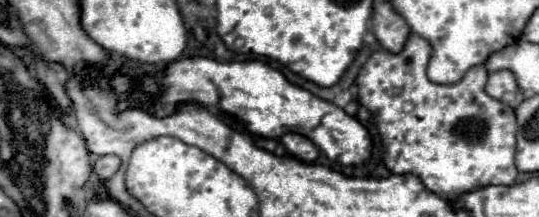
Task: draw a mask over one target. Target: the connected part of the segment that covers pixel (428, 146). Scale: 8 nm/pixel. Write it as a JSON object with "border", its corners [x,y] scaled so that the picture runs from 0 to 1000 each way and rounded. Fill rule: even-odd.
{"border":[[[764,157],[742,249],[694,240],[672,304],[660,387],[668,479],[694,525],[694,562],[705,590],[712,654],[712,756],[731,802],[772,802],[798,885],[813,903],[835,903],[835,922],[879,885],[902,857],[950,857],[961,783],[954,765],[957,710],[957,525],[946,488],[905,442],[898,396],[905,369],[902,313],[879,304],[850,387],[805,387],[790,350],[790,295],[798,267],[798,203]]]}

